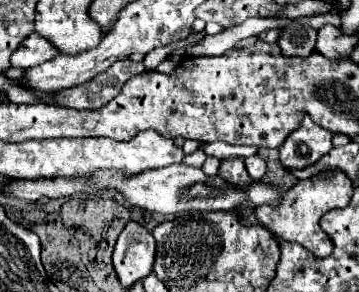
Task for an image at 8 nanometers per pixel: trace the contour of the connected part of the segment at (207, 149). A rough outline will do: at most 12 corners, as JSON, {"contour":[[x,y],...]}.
{"contour":[[222,141],[204,144],[207,156],[246,158],[258,148]]}

